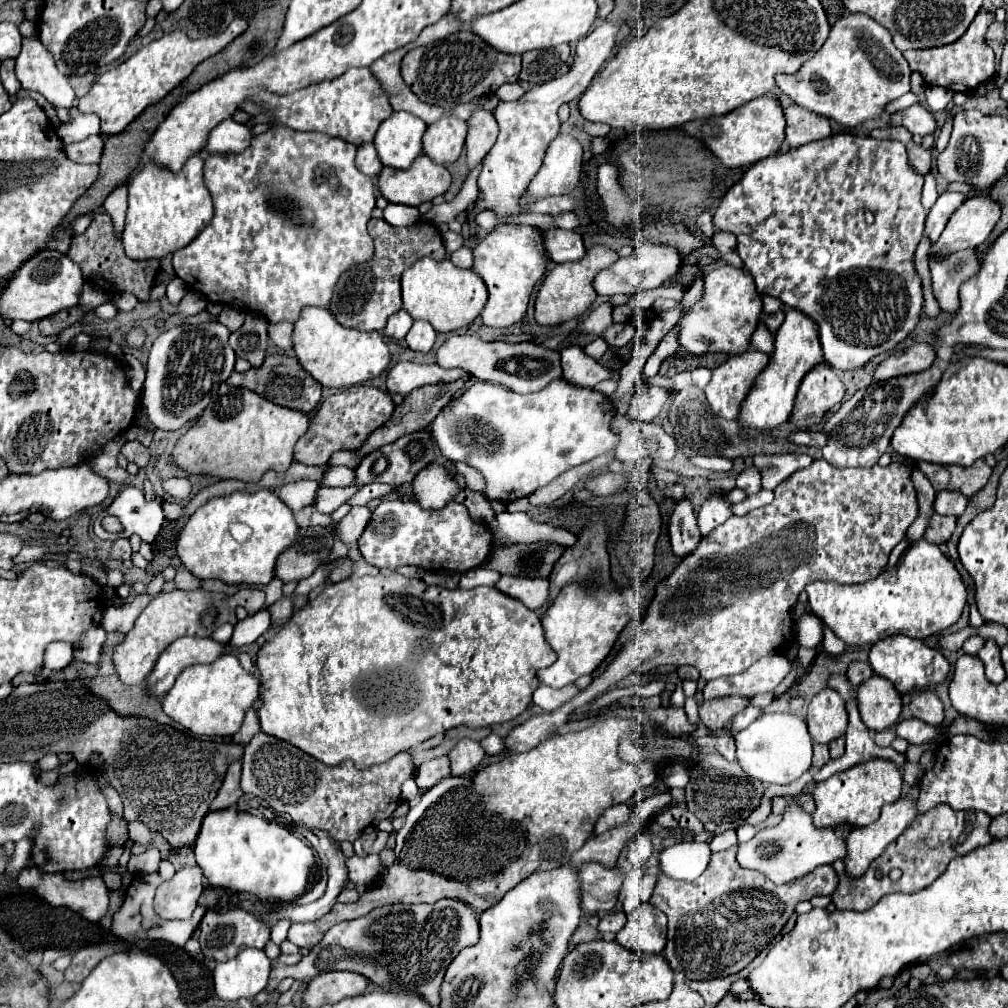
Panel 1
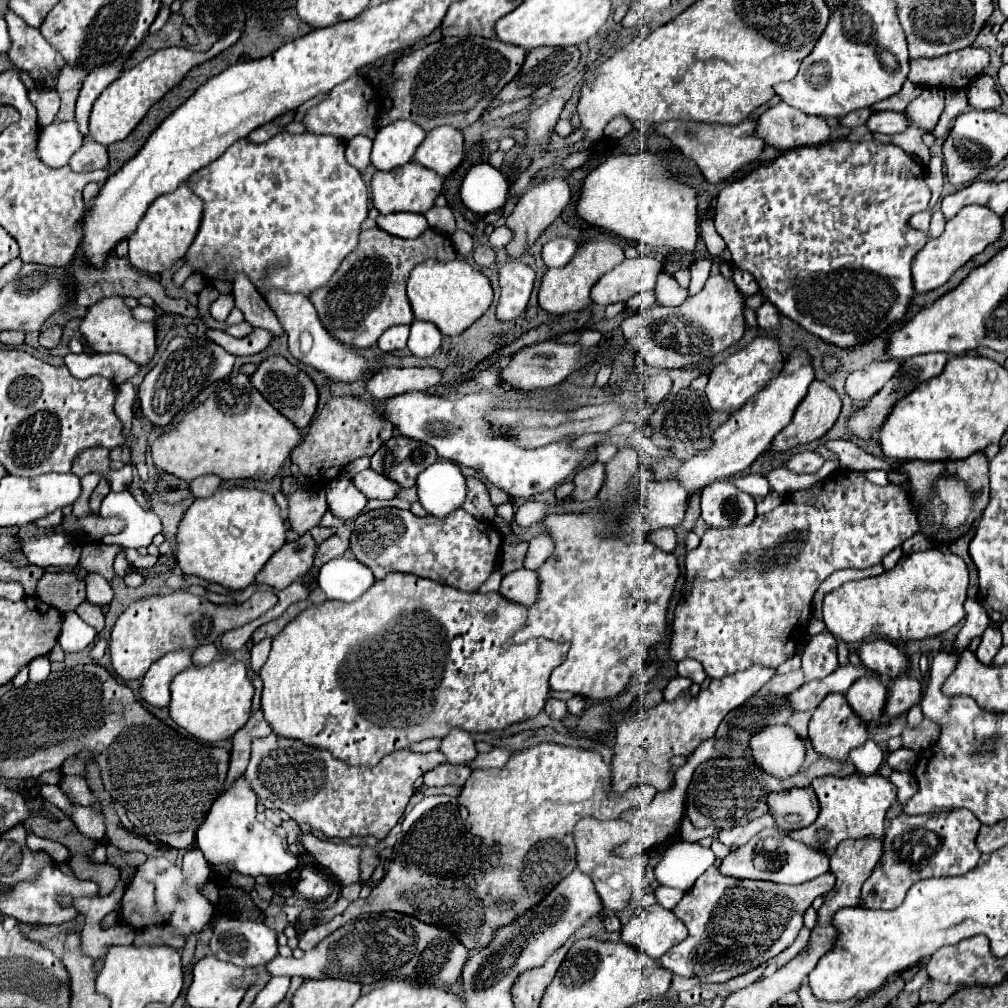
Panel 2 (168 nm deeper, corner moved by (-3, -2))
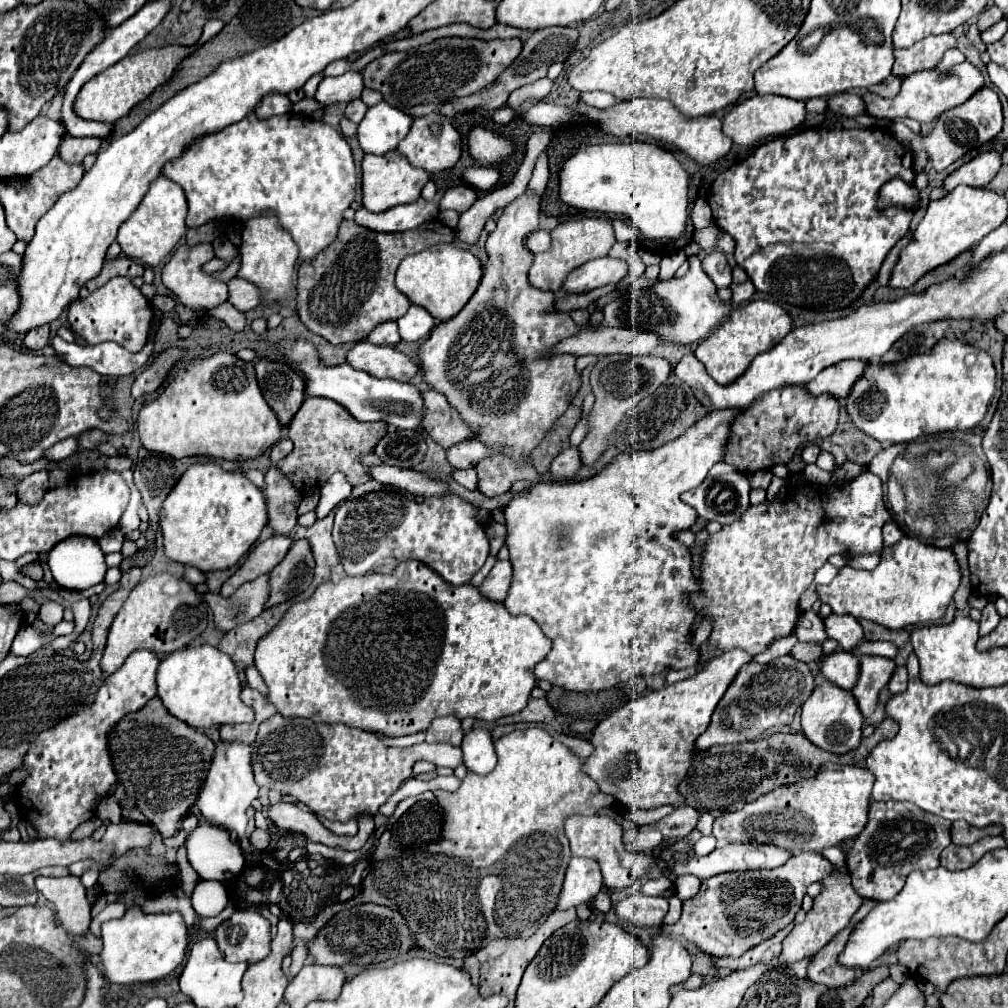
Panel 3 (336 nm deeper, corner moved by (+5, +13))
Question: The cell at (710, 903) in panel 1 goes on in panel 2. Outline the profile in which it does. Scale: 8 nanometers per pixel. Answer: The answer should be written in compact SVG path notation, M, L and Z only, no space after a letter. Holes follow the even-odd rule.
M710 866L674 908L674 914L688 928L688 938L672 946L660 958L660 964L678 976L698 978L700 982L724 982L744 974L784 952L796 940L806 908L812 906L814 898L826 896L834 884L836 876L832 872L798 886L788 886L726 878L718 872L718 866Z

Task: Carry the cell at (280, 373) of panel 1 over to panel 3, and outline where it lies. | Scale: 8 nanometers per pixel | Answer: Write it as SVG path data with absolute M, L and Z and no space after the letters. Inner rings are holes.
M262 357L256 361L256 377L266 403L274 409L282 425L288 425L304 401L304 381L288 365Z

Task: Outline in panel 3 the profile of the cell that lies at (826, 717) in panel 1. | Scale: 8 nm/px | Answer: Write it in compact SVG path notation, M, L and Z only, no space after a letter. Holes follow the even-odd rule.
M824 681L814 687L814 693L802 705L802 733L814 745L830 753L848 753L860 745L864 717L854 701L850 691L842 691L830 681Z

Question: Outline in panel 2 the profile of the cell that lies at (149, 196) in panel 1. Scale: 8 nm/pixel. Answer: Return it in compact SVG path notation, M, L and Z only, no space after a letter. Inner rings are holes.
M180 184L174 192L156 198L146 210L142 222L138 224L138 230L128 240L130 264L140 272L148 274L160 274L172 268L178 260L184 258L186 250L194 242L194 236L200 228L200 220L202 220L202 200L198 200L186 184Z

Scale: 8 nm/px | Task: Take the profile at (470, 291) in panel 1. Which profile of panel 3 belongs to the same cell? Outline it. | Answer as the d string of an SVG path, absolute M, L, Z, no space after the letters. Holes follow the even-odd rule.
M436 245L430 249L424 249L416 255L408 255L402 259L396 271L396 287L414 303L424 309L436 319L436 321L448 321L460 309L468 303L468 299L474 295L474 291L480 285L482 279L482 265L476 255L472 255L466 249L460 249L456 245Z

